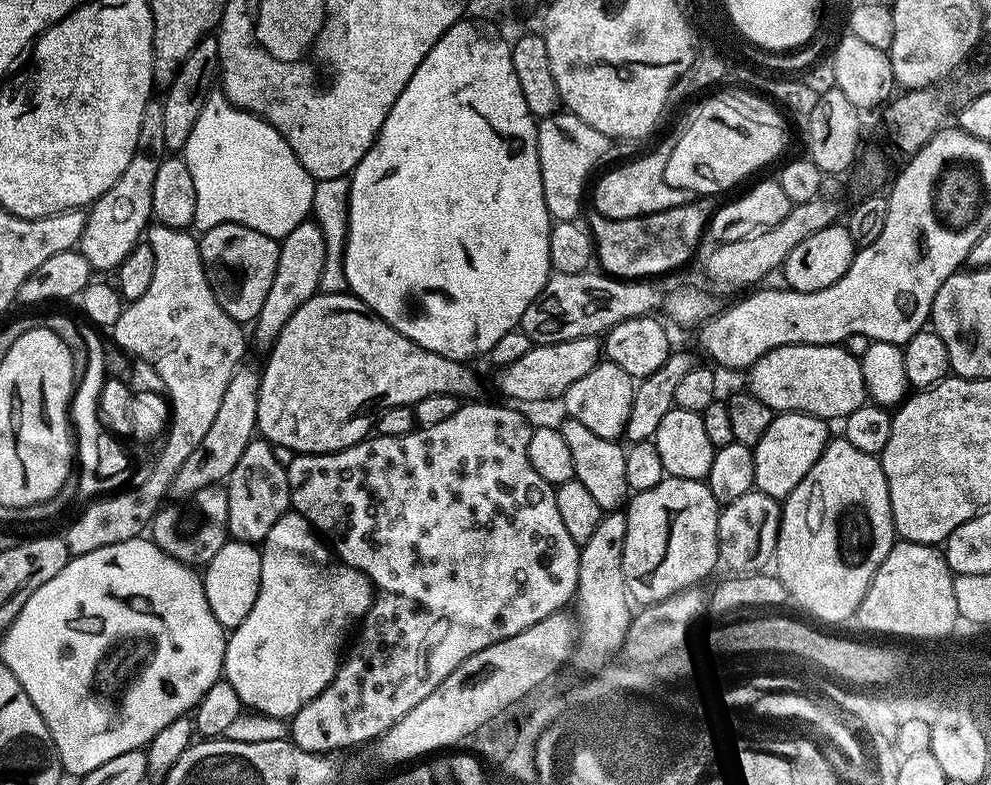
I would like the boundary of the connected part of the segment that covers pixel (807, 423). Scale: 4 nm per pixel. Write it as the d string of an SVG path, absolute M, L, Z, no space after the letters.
M782 412L773 415L770 426L766 426L766 432L752 448L755 491L764 492L779 502L790 495L794 486L798 486L798 482L806 476L810 466L814 466L814 462L828 444L828 428L829 425L819 416L808 416L804 412Z

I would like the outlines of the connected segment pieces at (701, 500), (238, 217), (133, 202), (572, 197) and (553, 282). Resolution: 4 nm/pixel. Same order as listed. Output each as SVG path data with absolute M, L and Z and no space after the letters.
M665 475L658 486L635 493L626 504L628 521L622 554L622 574L629 597L633 601L641 600L639 603L644 606L656 604L682 588L699 585L703 576L710 575L712 567L720 560L718 522L721 509L704 480Z
M223 91L209 96L190 138L182 149L182 159L188 163L190 178L194 178L196 195L195 227L207 230L219 224L241 224L258 230L277 242L283 240L294 226L309 219L316 180L302 166L296 151L275 126L242 108L230 106Z
M153 98L148 101L144 111L142 126L138 130L138 146L130 166L122 170L122 178L118 178L118 182L114 182L114 186L110 186L106 194L92 201L92 213L89 211L84 221L84 232L80 236L78 251L87 258L93 270L119 269L121 262L141 243L153 219L154 178L158 174L158 166L165 159L164 105L159 99Z
M561 110L555 116L543 117L539 121L536 137L542 170L542 190L548 212L553 221L576 220L580 207L586 204L584 183L587 182L588 175L595 170L596 163L607 154L609 137L594 130L594 126L567 110Z
M600 270L578 274L556 272L546 286L526 306L518 325L536 344L557 344L583 336L599 337L618 322L655 313L664 303L665 289L644 278L620 279Z

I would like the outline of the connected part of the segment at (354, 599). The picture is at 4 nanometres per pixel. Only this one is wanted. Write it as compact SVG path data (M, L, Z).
M289 510L270 526L270 534L262 542L260 557L262 574L258 598L250 614L246 614L244 621L231 629L227 637L222 676L234 686L245 709L264 716L291 718L306 706L306 702L326 690L340 667L344 635L348 631L351 633L354 625L367 614L374 589L367 574L344 563L321 539L312 523L295 510Z

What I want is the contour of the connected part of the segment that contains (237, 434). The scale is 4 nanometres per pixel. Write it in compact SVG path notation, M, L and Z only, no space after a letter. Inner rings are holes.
M237 367L235 374L230 378L226 386L226 394L222 394L222 406L218 406L218 415L214 417L214 426L206 430L206 438L182 462L176 476L172 479L170 492L180 499L180 502L187 501L198 490L211 488L227 481L228 475L238 466L238 458L242 458L242 450L257 435L256 419L258 418L258 394L260 393L261 373L252 368Z

